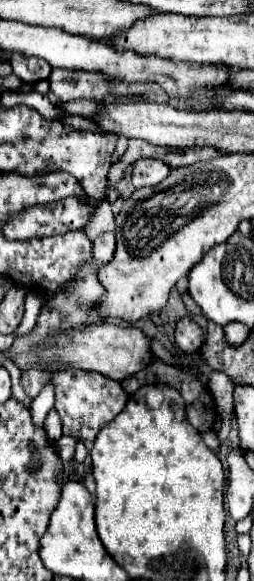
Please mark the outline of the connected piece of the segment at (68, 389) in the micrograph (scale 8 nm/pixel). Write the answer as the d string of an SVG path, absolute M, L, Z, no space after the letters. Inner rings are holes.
M65 367L59 371L33 369L33 371L21 373L21 385L29 397L37 397L45 383L53 383L57 389L55 409L63 421L63 435L71 435L79 441L93 441L97 433L109 421L113 421L127 403L127 393L121 389L121 385L99 373L89 373L89 371L73 369L73 367Z

